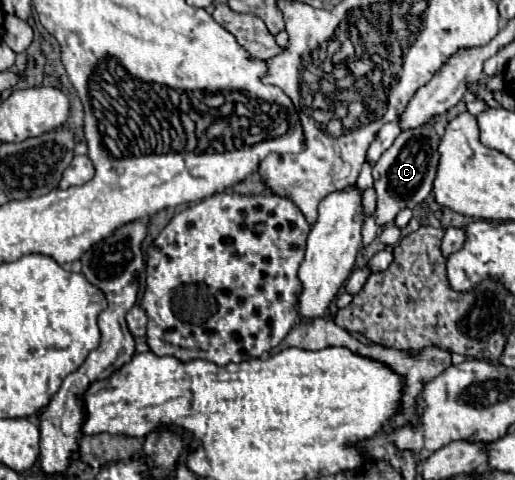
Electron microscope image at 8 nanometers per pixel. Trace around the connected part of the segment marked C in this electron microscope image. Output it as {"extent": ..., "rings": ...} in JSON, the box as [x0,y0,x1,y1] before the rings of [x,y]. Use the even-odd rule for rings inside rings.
{"extent":[374,116,438,226],"rings":[[[438,116],[426,124],[426,128],[418,128],[418,132],[402,132],[394,144],[382,154],[378,164],[374,166],[374,190],[376,190],[376,224],[386,226],[394,222],[396,214],[404,208],[418,208],[428,194],[432,192],[432,182],[434,182],[434,172],[438,164],[438,132],[434,130],[434,122]]]}

